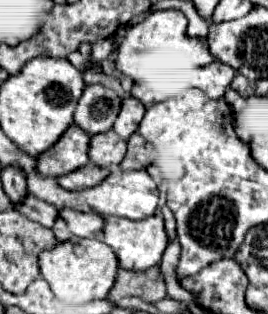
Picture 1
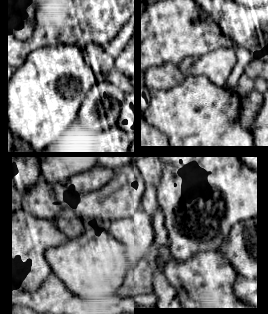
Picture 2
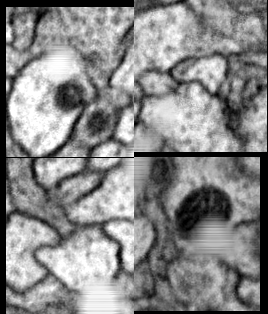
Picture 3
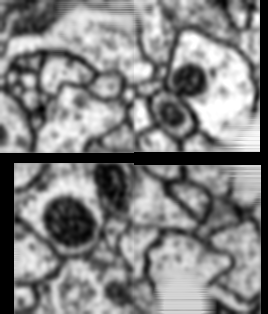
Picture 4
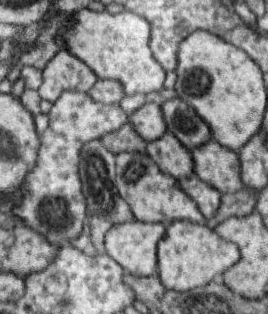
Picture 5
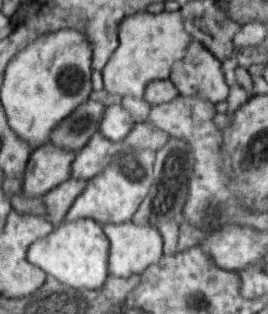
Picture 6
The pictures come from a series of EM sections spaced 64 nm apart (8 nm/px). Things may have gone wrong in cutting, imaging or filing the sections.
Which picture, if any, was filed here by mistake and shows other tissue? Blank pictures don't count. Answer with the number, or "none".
none

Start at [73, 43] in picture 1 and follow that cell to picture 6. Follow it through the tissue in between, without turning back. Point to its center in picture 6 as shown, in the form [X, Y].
[93, 6]

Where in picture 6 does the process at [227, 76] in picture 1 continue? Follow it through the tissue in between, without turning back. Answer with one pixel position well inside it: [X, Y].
[199, 75]

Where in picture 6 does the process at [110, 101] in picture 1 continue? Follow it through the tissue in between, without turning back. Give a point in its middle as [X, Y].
[73, 133]

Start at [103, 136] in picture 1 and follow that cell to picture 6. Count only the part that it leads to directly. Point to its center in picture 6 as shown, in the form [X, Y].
[89, 162]

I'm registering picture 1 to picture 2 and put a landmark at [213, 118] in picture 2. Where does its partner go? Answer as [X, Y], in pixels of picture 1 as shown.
[206, 130]

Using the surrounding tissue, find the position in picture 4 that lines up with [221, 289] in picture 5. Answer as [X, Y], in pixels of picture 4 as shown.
[214, 296]

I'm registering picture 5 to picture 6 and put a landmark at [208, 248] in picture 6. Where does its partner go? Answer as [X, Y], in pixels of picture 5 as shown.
[59, 248]

